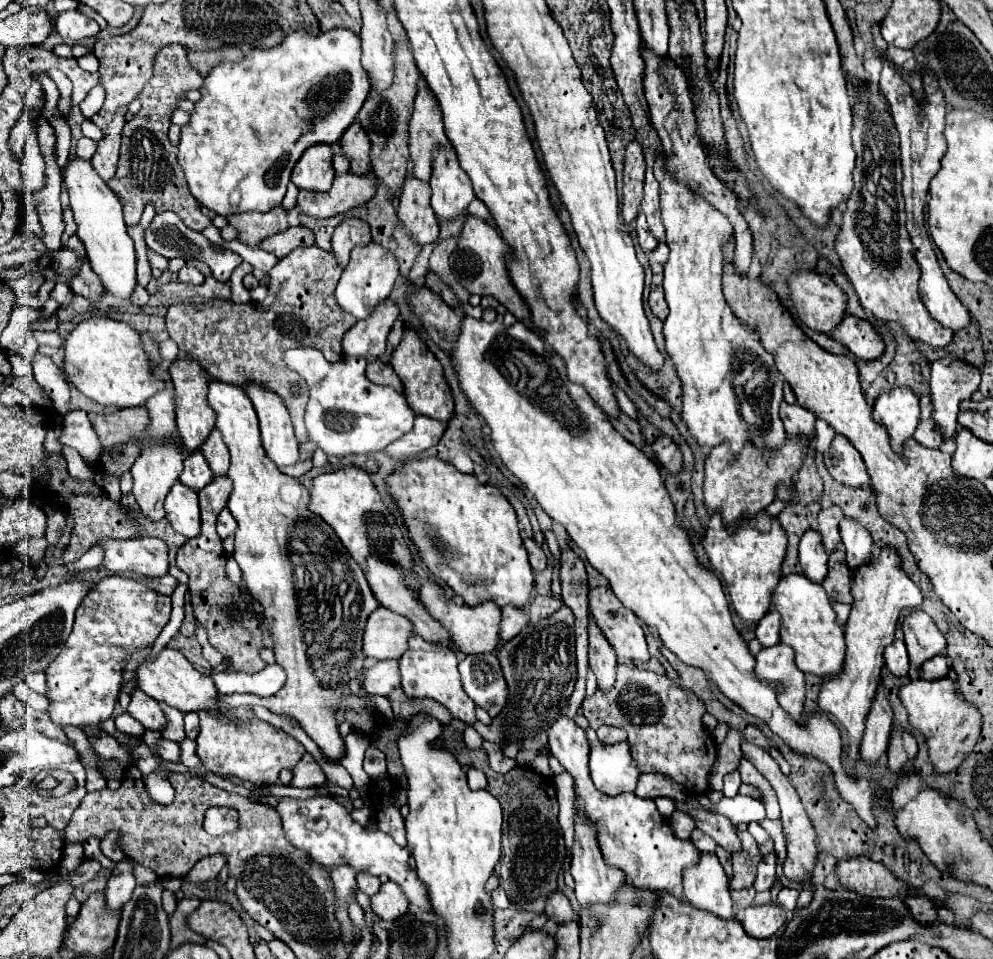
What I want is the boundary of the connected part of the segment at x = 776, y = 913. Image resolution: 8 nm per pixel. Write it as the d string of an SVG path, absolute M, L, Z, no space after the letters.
M779 904L751 906L739 914L739 920L753 938L771 938L785 924L785 910Z

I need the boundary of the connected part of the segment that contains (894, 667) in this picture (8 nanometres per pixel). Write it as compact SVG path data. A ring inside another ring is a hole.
M895 640L887 650L885 650L885 664L889 668L889 672L897 678L907 678L911 664L909 664L909 656L905 650L903 640Z

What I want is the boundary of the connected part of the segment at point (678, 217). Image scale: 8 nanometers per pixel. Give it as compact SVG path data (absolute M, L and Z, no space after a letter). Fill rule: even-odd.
M663 152L655 164L655 176L661 184L661 220L671 250L663 280L671 312L663 334L665 350L675 364L683 388L681 416L699 446L713 448L721 442L731 442L731 450L739 452L745 442L753 442L759 448L779 448L787 438L779 418L779 402L783 398L781 374L773 356L761 346L757 332L737 320L721 290L721 246L729 240L733 228L715 206L671 176ZM741 362L749 362L749 380L739 384L737 392L733 384Z

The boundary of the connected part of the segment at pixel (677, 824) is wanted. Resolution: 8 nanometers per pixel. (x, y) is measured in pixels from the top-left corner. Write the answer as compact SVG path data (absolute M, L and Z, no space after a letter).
M673 812L673 816L669 818L669 824L671 824L671 830L679 834L681 840L689 840L693 828L695 828L695 822L689 814L685 812Z

